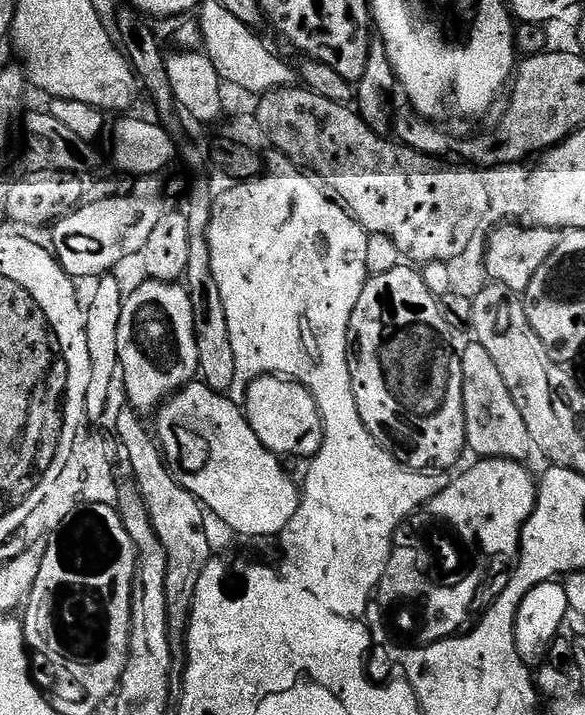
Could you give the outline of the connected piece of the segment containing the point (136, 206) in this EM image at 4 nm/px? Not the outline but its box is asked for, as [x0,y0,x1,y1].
[48,194,149,280]

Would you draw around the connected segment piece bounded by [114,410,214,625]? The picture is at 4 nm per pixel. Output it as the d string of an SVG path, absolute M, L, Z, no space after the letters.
M124 410L118 414L114 431L117 442L128 455L132 476L136 479L134 487L150 514L154 534L158 534L158 542L162 542L162 550L168 559L164 570L164 594L169 621L173 625L183 625L188 619L198 570L207 566L209 560L213 559L214 552L207 534L204 533L204 520L200 517L201 505L168 472L168 466L164 463L164 457L160 454L149 425L147 428L139 419L143 420L135 411Z

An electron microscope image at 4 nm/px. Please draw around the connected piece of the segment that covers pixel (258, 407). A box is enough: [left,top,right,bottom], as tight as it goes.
[242,376,320,458]

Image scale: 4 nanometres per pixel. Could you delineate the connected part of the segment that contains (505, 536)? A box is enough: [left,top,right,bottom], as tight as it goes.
[432,459,536,557]

